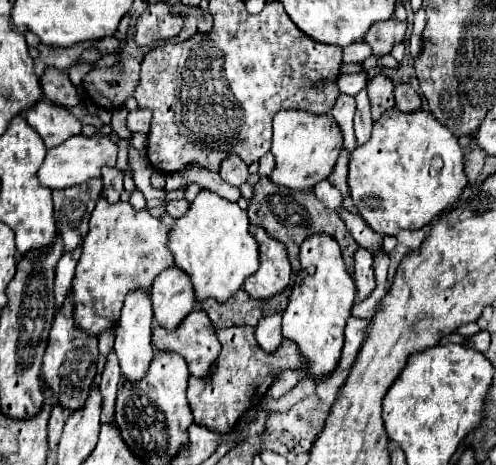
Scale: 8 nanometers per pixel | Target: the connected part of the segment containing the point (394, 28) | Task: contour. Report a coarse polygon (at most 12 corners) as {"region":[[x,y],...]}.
{"region":[[404,21],[374,23],[364,35],[374,55],[386,55],[404,41]]}

